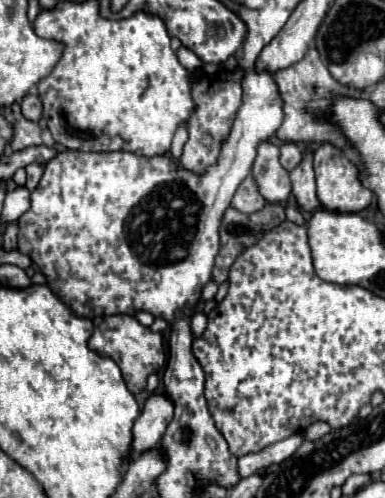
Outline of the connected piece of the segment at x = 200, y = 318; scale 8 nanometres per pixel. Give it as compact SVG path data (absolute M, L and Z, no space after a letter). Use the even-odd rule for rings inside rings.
M197 313L197 315L193 315L193 319L191 319L191 331L193 331L193 339L197 339L203 331L205 331L205 327L207 327L207 317L203 315L203 313Z

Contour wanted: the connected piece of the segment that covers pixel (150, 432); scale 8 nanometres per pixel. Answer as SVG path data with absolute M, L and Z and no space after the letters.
M151 395L133 427L133 453L159 445L173 419L173 401L167 395Z

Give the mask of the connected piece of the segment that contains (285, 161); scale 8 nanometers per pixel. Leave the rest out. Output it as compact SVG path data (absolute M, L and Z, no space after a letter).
M287 143L287 145L281 145L281 165L287 169L287 171L293 171L293 167L297 167L303 159L303 147L295 145L295 143Z

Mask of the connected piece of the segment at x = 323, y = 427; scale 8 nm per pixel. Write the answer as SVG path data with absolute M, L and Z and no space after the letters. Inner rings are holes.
M317 421L317 423L313 423L313 425L309 425L309 427L305 429L305 437L311 439L311 441L315 441L315 439L323 437L325 433L329 433L329 431L331 431L331 427L329 427L325 421Z

